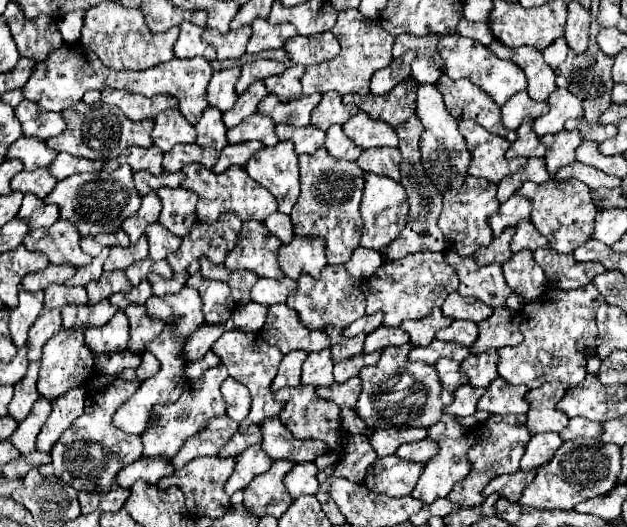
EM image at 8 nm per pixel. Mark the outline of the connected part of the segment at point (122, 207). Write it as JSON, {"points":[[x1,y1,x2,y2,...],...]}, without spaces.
{"points":[[121,165,117,171,97,171,97,173,77,173,73,177,65,177,57,183,57,187,43,199,45,203,59,203,61,219,73,221,81,235,97,235,97,233,113,233,121,223,137,213,141,205,141,197,133,185,133,171,129,165]]}

